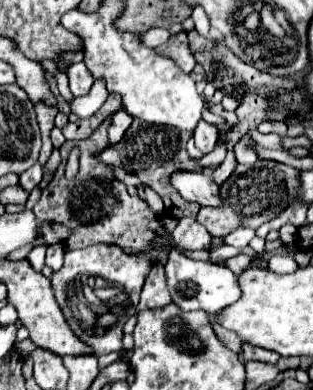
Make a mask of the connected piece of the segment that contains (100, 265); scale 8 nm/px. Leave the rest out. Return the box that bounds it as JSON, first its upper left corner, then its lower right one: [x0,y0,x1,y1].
[51,244,153,356]

